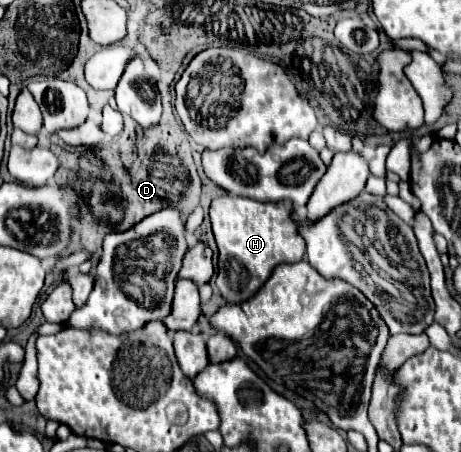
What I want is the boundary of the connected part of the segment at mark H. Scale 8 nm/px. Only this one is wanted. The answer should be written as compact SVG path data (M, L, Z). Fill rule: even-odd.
M224 195L220 199L214 199L210 205L210 221L212 221L212 231L218 243L218 277L216 277L216 287L222 295L222 299L228 305L242 303L250 299L270 277L272 269L280 263L294 263L304 257L304 239L298 233L296 223L290 217L292 205L290 201L278 201L278 203L262 203L256 199L246 199L246 197L234 197L234 195Z

